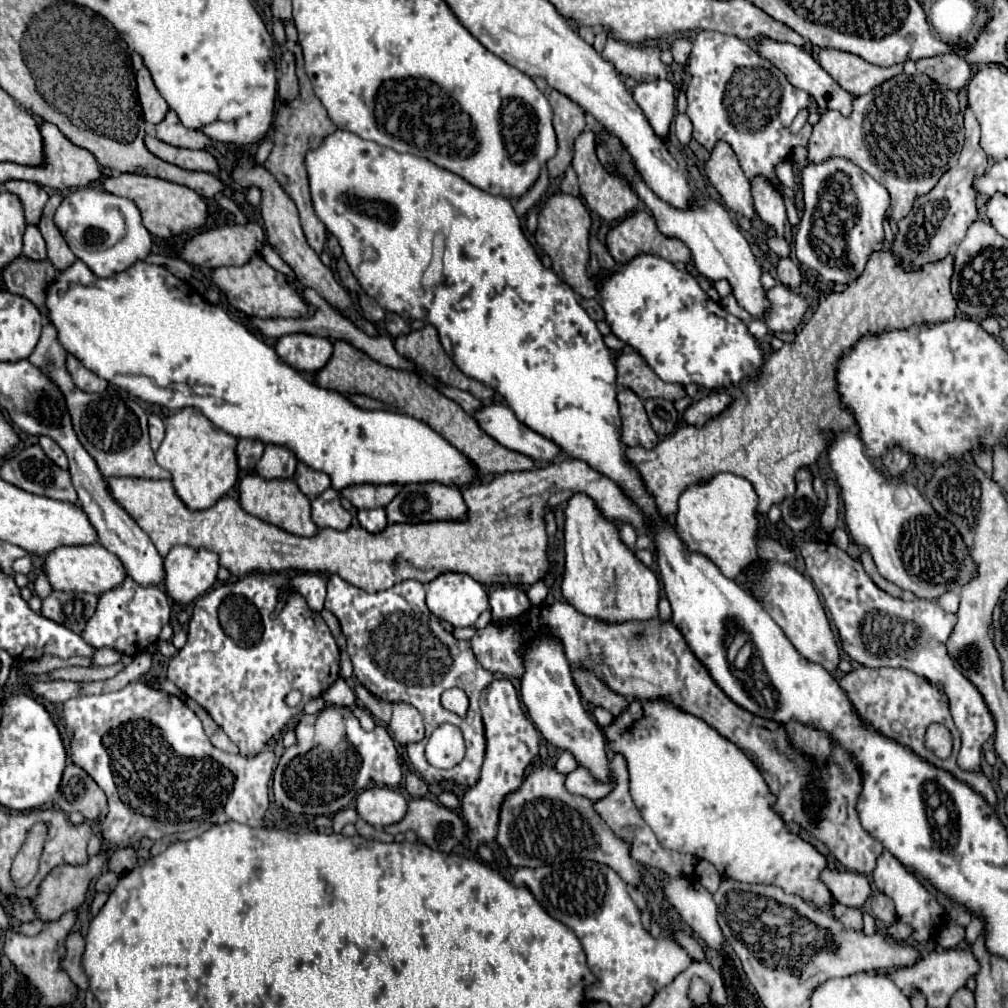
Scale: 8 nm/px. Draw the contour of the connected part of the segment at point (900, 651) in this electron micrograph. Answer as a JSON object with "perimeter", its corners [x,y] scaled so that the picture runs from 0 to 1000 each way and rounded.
{"perimeter":[[[798,537],[792,545],[800,559],[800,568],[806,572],[810,586],[815,588],[819,604],[831,622],[835,644],[843,650],[843,654],[861,664],[899,662],[919,672],[925,680],[935,682],[942,693],[942,707],[954,731],[950,761],[954,765],[972,765],[974,739],[988,723],[974,689],[952,666],[946,664],[944,654],[938,648],[938,634],[948,620],[948,610],[938,608],[925,596],[895,596],[883,592],[867,580],[853,557],[847,557],[839,547],[831,545],[823,537]]]}

